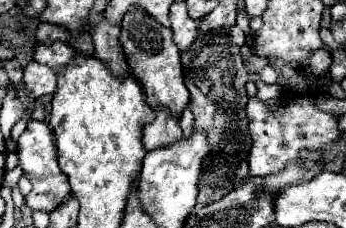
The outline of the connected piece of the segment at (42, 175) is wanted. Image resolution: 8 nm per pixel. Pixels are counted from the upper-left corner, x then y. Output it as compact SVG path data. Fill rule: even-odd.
M29 120L25 132L17 140L17 156L19 156L19 166L23 168L23 174L31 180L33 188L25 196L25 204L31 210L43 210L51 212L61 206L61 202L67 202L71 198L71 186L67 182L67 176L59 170L57 166L57 154L55 154L55 142L49 126L45 122Z

